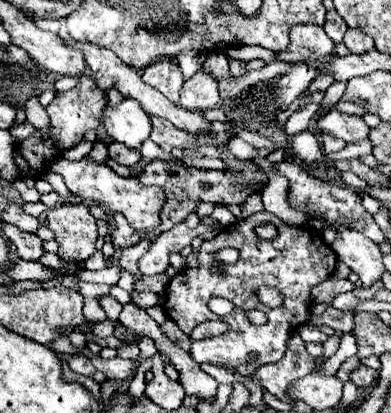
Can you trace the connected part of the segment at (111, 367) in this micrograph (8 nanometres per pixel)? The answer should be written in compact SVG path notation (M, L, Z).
M82 349L84 355L88 355L94 361L94 367L98 371L102 371L106 375L106 379L110 381L126 381L130 377L134 377L134 367L138 365L138 359L122 359L122 357L114 357L114 359L102 359L102 357L94 357L90 353L90 349Z

